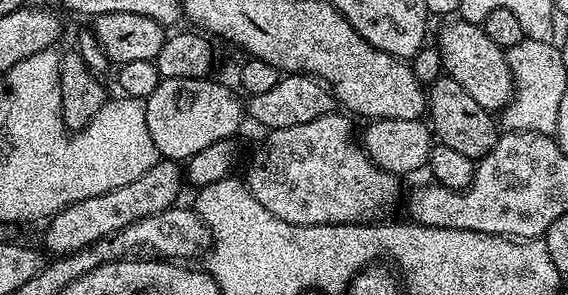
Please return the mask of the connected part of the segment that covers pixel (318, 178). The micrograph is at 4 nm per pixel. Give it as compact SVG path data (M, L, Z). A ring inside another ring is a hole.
M333 110L314 122L302 122L302 126L274 128L267 133L264 145L252 156L246 183L248 189L282 222L291 224L362 224L376 222L383 212L401 203L401 181L392 172L382 170L364 151L361 141L352 133L353 121L347 115Z

